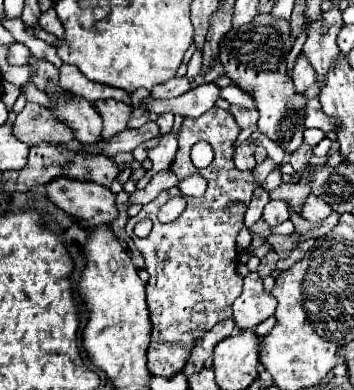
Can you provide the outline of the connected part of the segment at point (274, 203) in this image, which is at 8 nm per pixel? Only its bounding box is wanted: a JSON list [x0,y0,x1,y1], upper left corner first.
[263,199,289,227]

